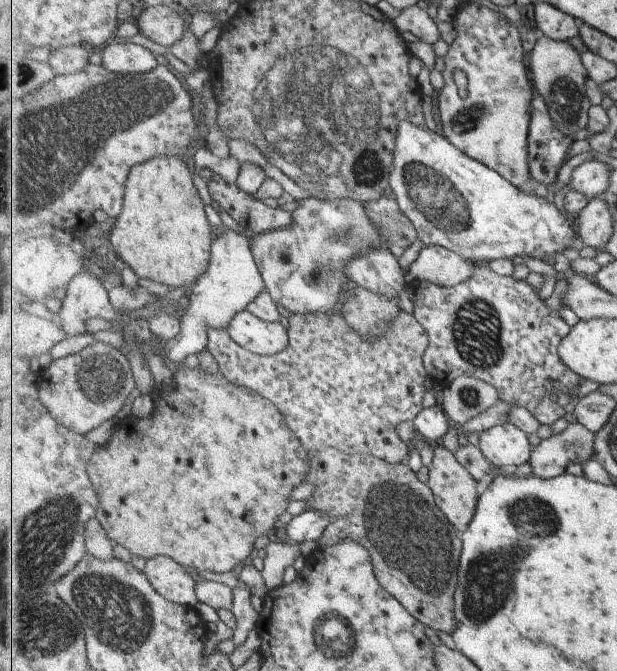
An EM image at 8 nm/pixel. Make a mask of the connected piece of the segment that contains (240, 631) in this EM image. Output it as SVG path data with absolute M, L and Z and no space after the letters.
M239 584L237 588L234 588L234 605L232 611L237 618L237 628L234 630L234 644L235 646L241 646L247 642L247 636L254 627L258 627L261 621L261 615L251 600L253 595L244 584Z

